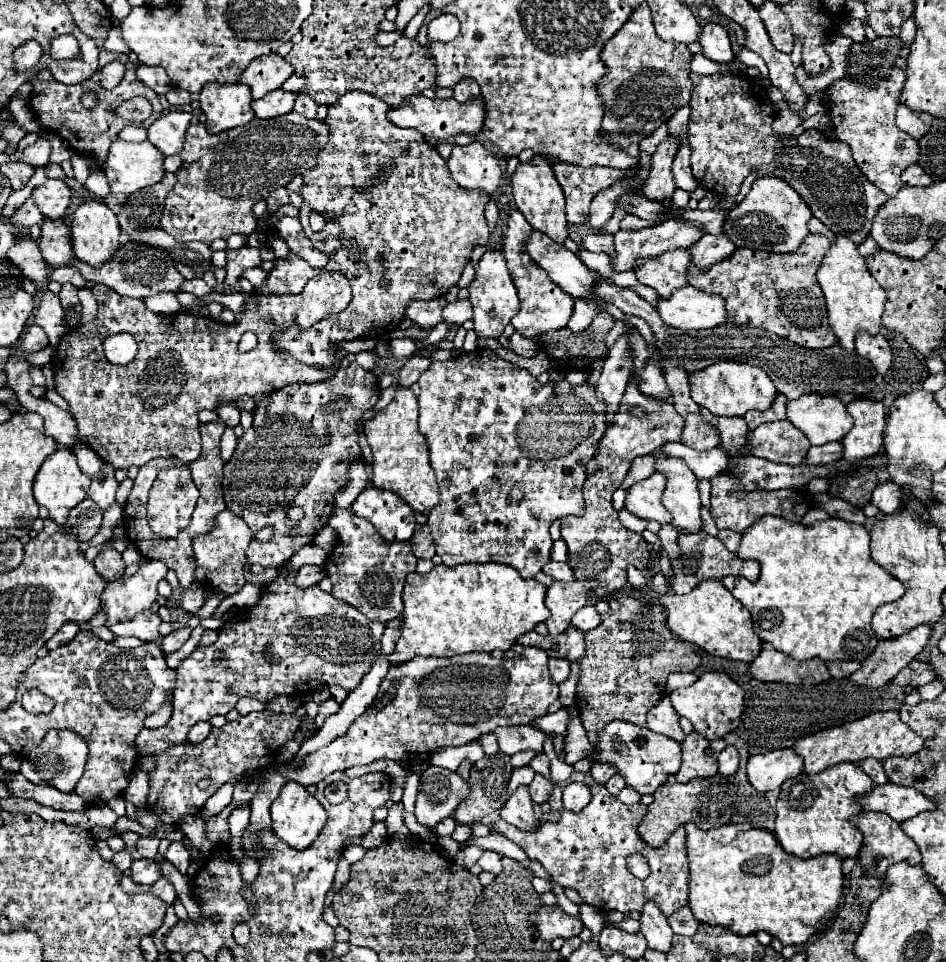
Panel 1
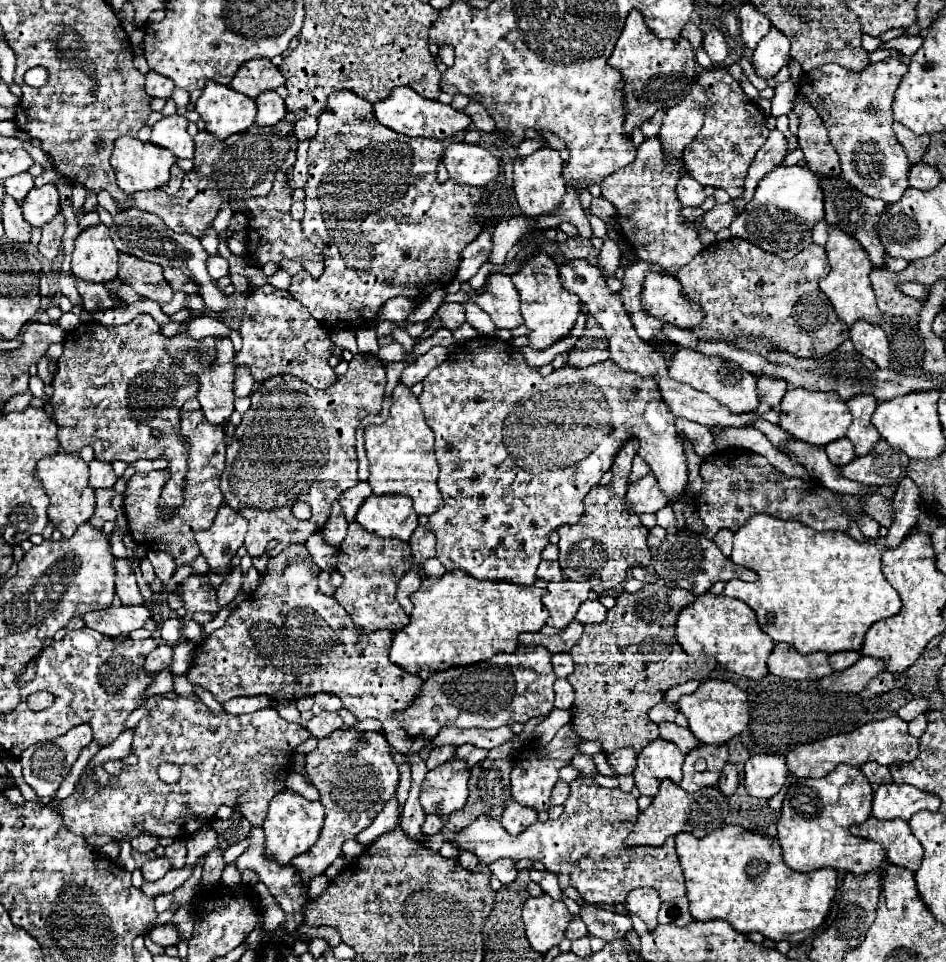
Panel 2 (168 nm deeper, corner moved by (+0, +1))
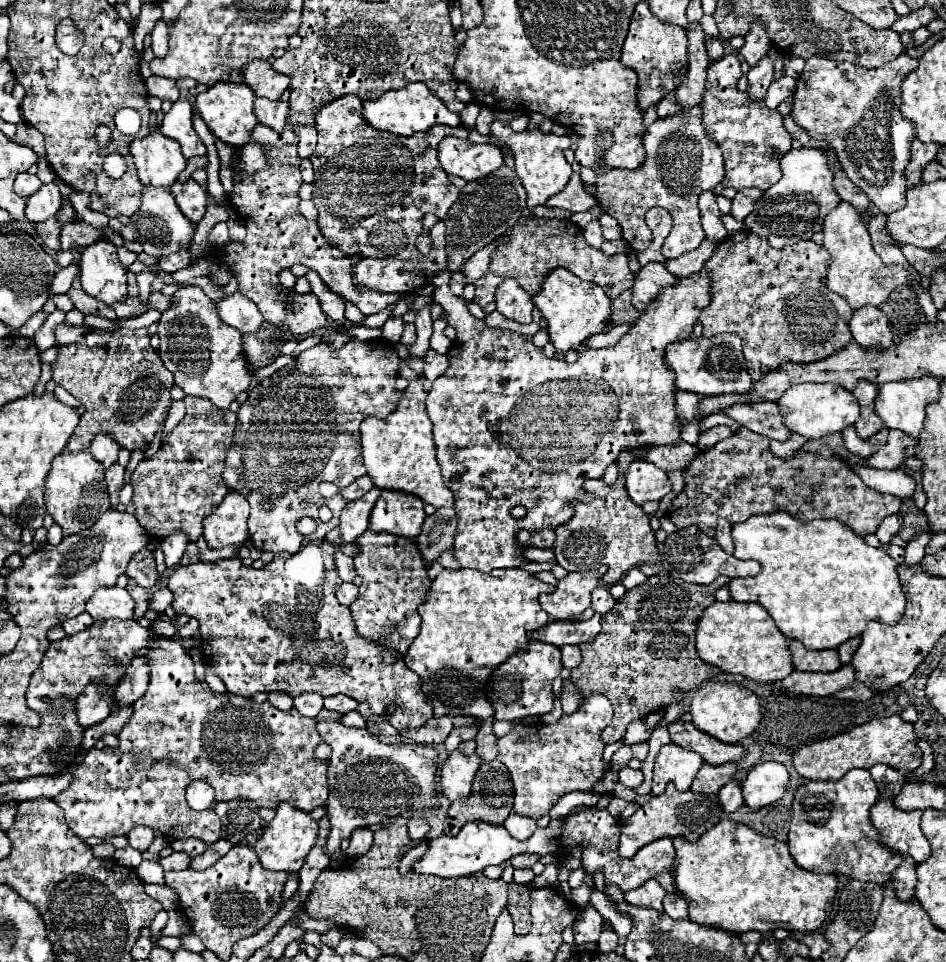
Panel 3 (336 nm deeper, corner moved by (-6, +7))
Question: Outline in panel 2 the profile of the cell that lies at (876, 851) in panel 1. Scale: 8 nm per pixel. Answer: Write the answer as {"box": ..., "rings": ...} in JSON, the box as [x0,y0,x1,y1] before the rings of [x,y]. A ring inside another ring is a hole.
{"box":[851,816,923,872],"rings":[[[871,816],[863,824],[851,828],[851,832],[863,840],[883,844],[889,862],[895,866],[903,866],[911,872],[921,866],[923,846],[911,832],[907,820],[877,820]]]}

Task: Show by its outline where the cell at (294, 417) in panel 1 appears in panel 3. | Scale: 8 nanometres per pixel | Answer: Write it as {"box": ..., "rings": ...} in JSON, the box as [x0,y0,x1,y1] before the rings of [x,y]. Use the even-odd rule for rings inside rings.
{"box":[223,338,401,552],"rings":[[[353,338],[351,342],[345,344],[343,350],[339,350],[337,362],[325,362],[325,374],[301,374],[301,368],[281,368],[273,376],[261,380],[255,388],[251,388],[249,400],[241,406],[237,414],[235,436],[227,452],[223,480],[231,490],[243,494],[251,504],[249,536],[257,550],[297,552],[305,540],[295,528],[295,522],[301,516],[311,516],[317,522],[317,530],[311,536],[313,540],[325,538],[325,534],[339,524],[339,514],[345,508],[347,500],[341,494],[333,498],[323,498],[317,486],[319,482],[327,480],[343,488],[367,472],[361,458],[361,440],[357,438],[359,424],[367,416],[387,418],[395,410],[397,400],[401,396],[401,392],[395,388],[397,366],[399,366],[399,356],[395,352],[395,346],[391,346],[389,342],[385,340],[361,342]],[[317,432],[325,432],[325,438],[309,438],[309,434]],[[321,506],[331,508],[333,518],[329,522],[321,522],[317,510],[313,510]]]}

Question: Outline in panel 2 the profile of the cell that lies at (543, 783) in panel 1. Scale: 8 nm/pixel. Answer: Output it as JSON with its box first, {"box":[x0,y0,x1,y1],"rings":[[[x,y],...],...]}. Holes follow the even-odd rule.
{"box":[509,724,583,812],"rings":[[[573,724],[563,726],[549,744],[539,744],[539,742],[533,742],[533,740],[527,742],[520,751],[521,754],[512,757],[517,759],[513,762],[511,776],[509,776],[511,778],[511,796],[513,796],[513,800],[523,804],[523,806],[529,806],[529,808],[533,808],[537,812],[549,810],[551,808],[549,796],[551,796],[551,790],[553,790],[555,782],[559,780],[559,770],[569,764],[577,753],[577,746],[581,742],[583,740],[573,730]]]}

